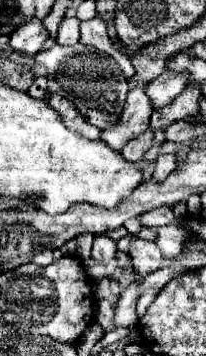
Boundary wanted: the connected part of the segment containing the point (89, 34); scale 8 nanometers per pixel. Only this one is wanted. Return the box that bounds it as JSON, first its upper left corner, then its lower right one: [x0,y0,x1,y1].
[80,17,136,79]

